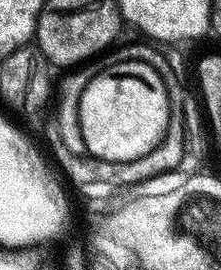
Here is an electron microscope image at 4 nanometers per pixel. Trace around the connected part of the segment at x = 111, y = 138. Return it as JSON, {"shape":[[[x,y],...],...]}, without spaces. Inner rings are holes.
{"shape":[[[130,62],[105,66],[80,92],[78,124],[84,147],[93,160],[128,163],[150,153],[167,130],[168,97],[162,77],[150,65]]]}

